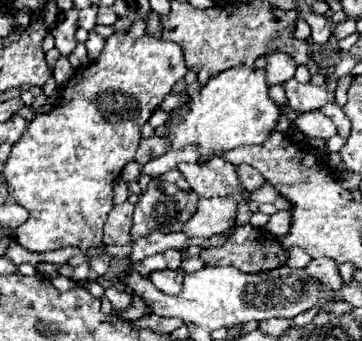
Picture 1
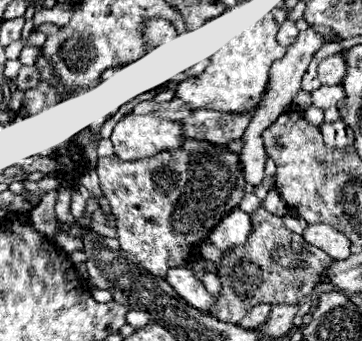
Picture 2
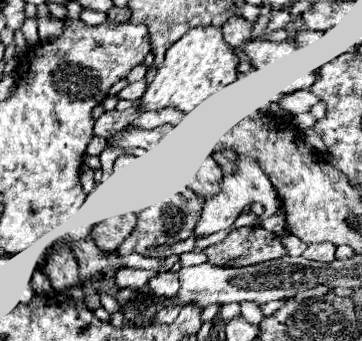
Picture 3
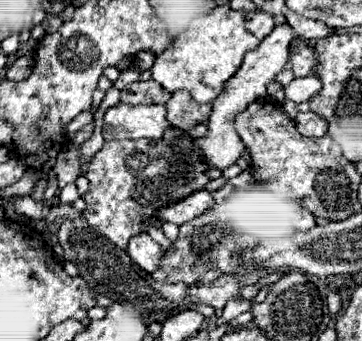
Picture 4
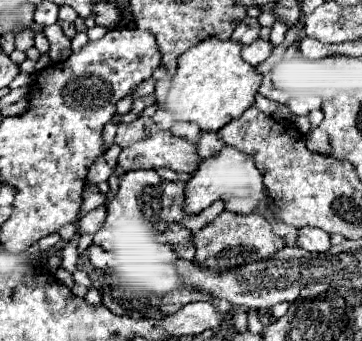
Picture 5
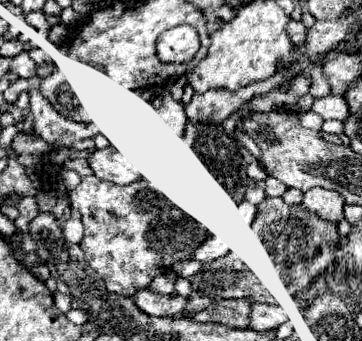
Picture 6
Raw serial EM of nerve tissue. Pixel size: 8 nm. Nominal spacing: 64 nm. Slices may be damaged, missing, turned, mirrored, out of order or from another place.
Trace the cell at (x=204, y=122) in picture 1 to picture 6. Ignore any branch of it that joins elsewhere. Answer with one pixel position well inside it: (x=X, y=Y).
(x=253, y=46)

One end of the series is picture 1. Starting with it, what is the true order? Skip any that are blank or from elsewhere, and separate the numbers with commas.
1, 3, 5, 4, 2, 6

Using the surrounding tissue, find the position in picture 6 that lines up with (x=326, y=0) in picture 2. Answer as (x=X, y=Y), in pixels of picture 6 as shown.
(x=333, y=0)

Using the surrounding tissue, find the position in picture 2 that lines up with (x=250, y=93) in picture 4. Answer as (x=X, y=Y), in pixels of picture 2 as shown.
(x=276, y=105)

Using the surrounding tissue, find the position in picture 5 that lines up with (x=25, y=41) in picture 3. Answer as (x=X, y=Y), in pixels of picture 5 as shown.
(x=38, y=62)

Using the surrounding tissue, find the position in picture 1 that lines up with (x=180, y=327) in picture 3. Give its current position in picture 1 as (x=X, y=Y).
(x=188, y=336)

